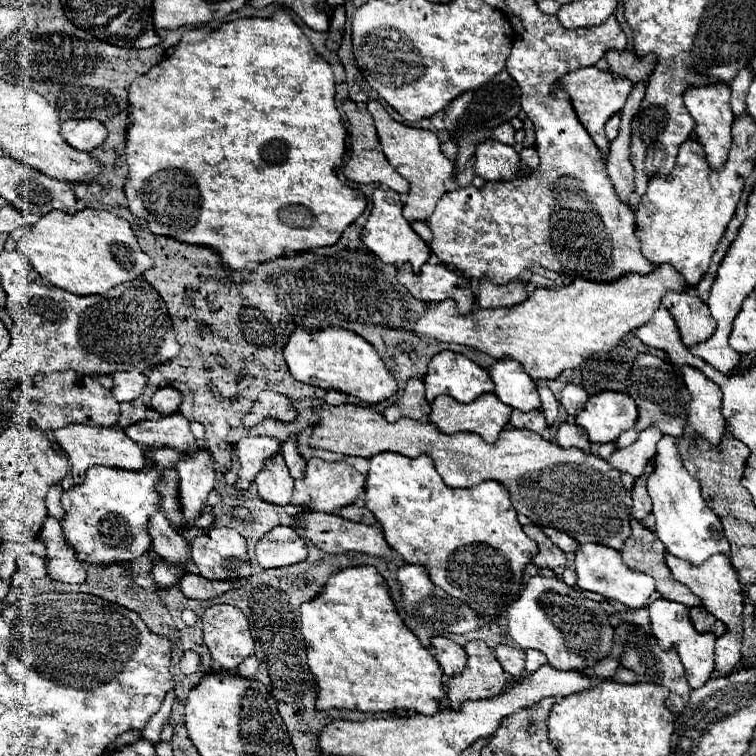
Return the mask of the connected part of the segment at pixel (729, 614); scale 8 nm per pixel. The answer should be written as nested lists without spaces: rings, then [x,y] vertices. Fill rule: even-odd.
[[[665,553],[665,561],[667,561],[667,567],[671,569],[671,575],[687,585],[705,605],[705,609],[719,617],[721,621],[741,621],[743,619],[743,593],[741,593],[741,583],[737,581],[737,573],[729,561],[727,555],[711,555],[705,563],[701,565],[691,565],[691,563],[685,563],[683,559],[677,559],[669,553]]]

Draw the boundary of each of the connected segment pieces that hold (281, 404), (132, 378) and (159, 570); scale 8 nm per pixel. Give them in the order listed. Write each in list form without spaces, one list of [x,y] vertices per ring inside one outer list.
[[[275,391],[259,393],[257,401],[253,403],[253,409],[243,417],[243,427],[247,427],[247,429],[255,427],[267,417],[277,419],[277,421],[293,421],[295,419],[293,401]]]
[[[117,371],[111,377],[113,377],[113,395],[119,403],[141,397],[147,385],[147,377],[139,371]]]
[[[157,559],[151,565],[151,575],[159,587],[173,587],[181,581],[181,575],[185,575],[185,567],[177,567],[177,563],[169,563],[165,559]]]

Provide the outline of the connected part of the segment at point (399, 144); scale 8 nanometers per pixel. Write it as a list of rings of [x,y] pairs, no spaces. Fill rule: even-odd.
[[[367,101],[367,109],[375,119],[377,135],[383,147],[383,153],[391,167],[401,173],[409,181],[409,193],[403,203],[403,215],[409,223],[413,221],[427,221],[429,215],[433,215],[437,201],[441,195],[445,195],[445,181],[453,177],[453,163],[441,153],[441,143],[433,131],[427,129],[415,129],[407,127],[403,123],[397,123],[391,119],[391,115],[385,111],[385,107],[379,101]]]

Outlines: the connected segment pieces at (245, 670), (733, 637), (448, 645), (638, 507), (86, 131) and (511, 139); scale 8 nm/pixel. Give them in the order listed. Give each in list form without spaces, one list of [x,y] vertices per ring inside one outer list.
[[[247,657],[237,669],[239,677],[243,677],[243,679],[253,679],[255,671],[257,671],[257,659],[255,657]]]
[[[727,629],[723,637],[715,641],[715,669],[723,675],[729,675],[739,669],[741,663],[741,637]]]
[[[443,635],[431,637],[431,647],[429,649],[431,649],[433,657],[437,659],[437,663],[443,669],[445,675],[451,677],[451,675],[457,675],[457,673],[463,671],[463,667],[467,663],[467,653],[453,639],[443,637]]]
[[[651,463],[647,465],[645,473],[635,481],[635,487],[633,487],[633,517],[637,521],[643,521],[649,513],[651,513],[651,499],[647,495],[647,489],[645,489],[645,479],[647,479],[647,473],[651,471]]]
[[[79,119],[61,123],[61,135],[73,149],[89,153],[105,141],[107,129],[103,123],[95,119]]]
[[[501,123],[499,127],[495,127],[491,137],[493,137],[495,141],[505,143],[505,145],[515,145],[515,129],[513,129],[509,123]]]

